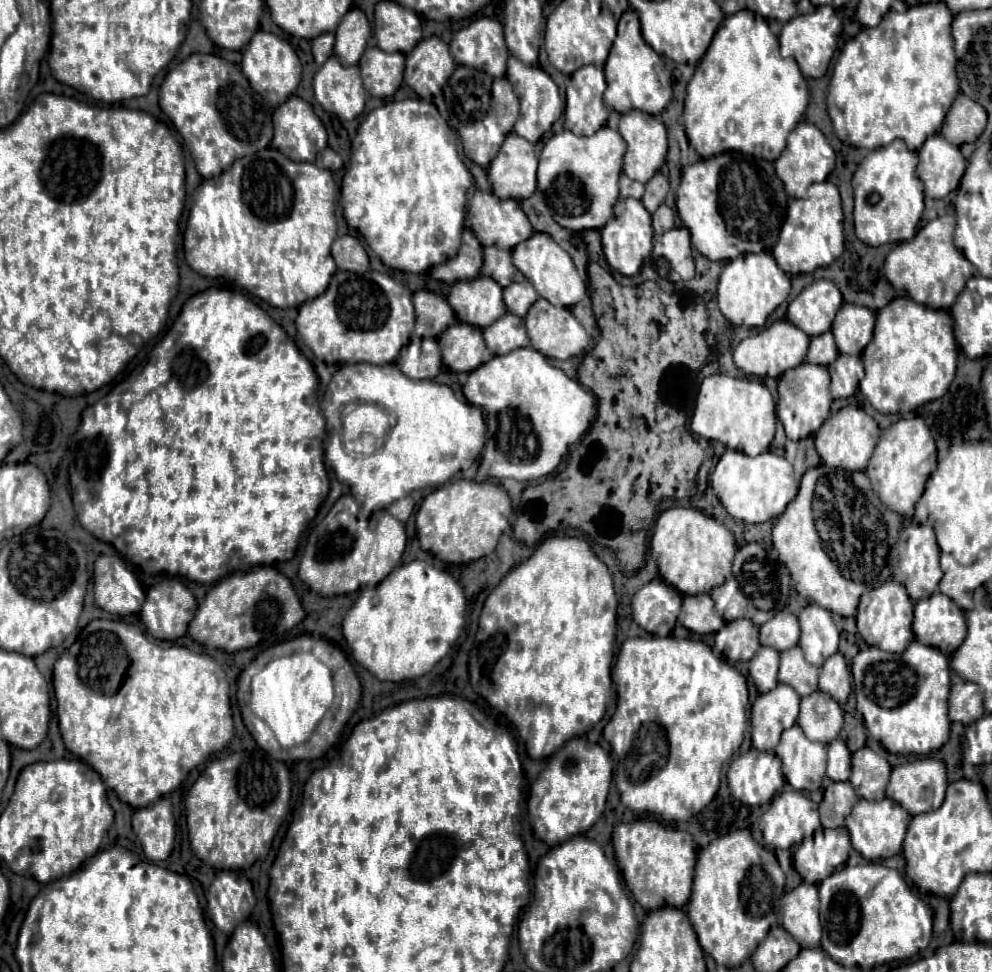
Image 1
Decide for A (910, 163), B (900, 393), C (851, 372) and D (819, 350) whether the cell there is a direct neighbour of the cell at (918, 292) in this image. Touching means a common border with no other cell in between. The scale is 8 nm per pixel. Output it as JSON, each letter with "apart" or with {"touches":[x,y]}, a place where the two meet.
{"A":{"touches":[912,238]},"B":{"touches":[926,305]},"C":"apart","D":"apart"}

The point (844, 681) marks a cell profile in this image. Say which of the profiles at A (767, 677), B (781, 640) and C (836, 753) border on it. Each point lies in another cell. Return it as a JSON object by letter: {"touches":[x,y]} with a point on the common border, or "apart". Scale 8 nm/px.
{"A":"apart","B":"apart","C":"apart"}

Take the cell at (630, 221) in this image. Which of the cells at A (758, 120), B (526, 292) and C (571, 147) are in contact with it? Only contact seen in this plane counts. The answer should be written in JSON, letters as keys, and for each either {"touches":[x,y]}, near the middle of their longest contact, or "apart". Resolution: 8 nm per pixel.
{"A":"apart","B":"apart","C":{"touches":[612,216]}}

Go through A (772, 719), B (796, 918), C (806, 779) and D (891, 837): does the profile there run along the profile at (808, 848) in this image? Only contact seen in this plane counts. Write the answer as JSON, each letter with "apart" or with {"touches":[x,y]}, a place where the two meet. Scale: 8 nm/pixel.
{"A":"apart","B":{"touches":[810,883]},"C":"apart","D":{"touches":[849,836]}}

